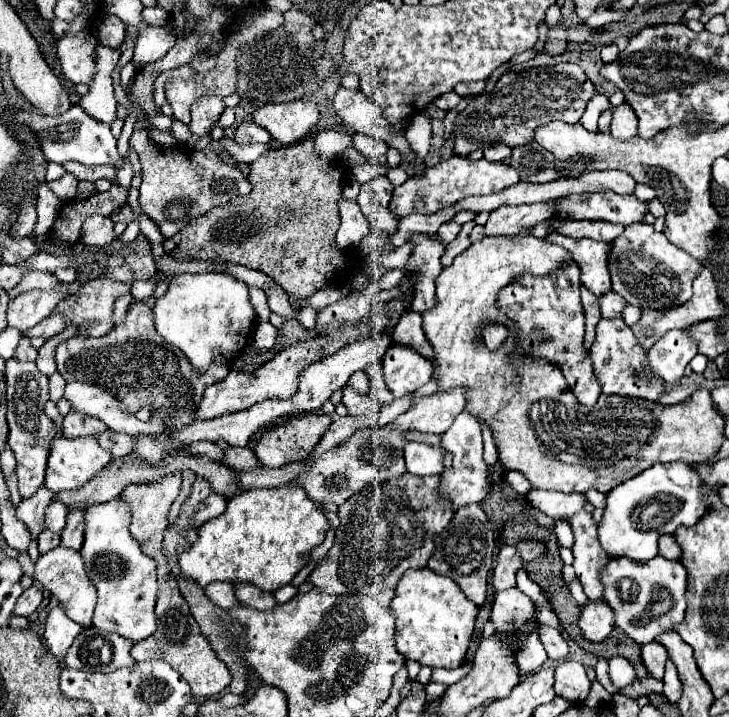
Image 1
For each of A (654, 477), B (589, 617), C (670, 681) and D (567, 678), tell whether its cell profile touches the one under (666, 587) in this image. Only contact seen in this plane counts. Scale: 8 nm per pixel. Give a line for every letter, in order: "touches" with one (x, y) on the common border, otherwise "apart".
A: touches (634, 559)
B: touches (612, 610)
C: apart
D: apart

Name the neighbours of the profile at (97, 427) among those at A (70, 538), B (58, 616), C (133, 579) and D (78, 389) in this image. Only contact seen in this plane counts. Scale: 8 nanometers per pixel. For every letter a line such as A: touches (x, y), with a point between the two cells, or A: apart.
A: apart
B: apart
C: apart
D: touches (91, 416)

